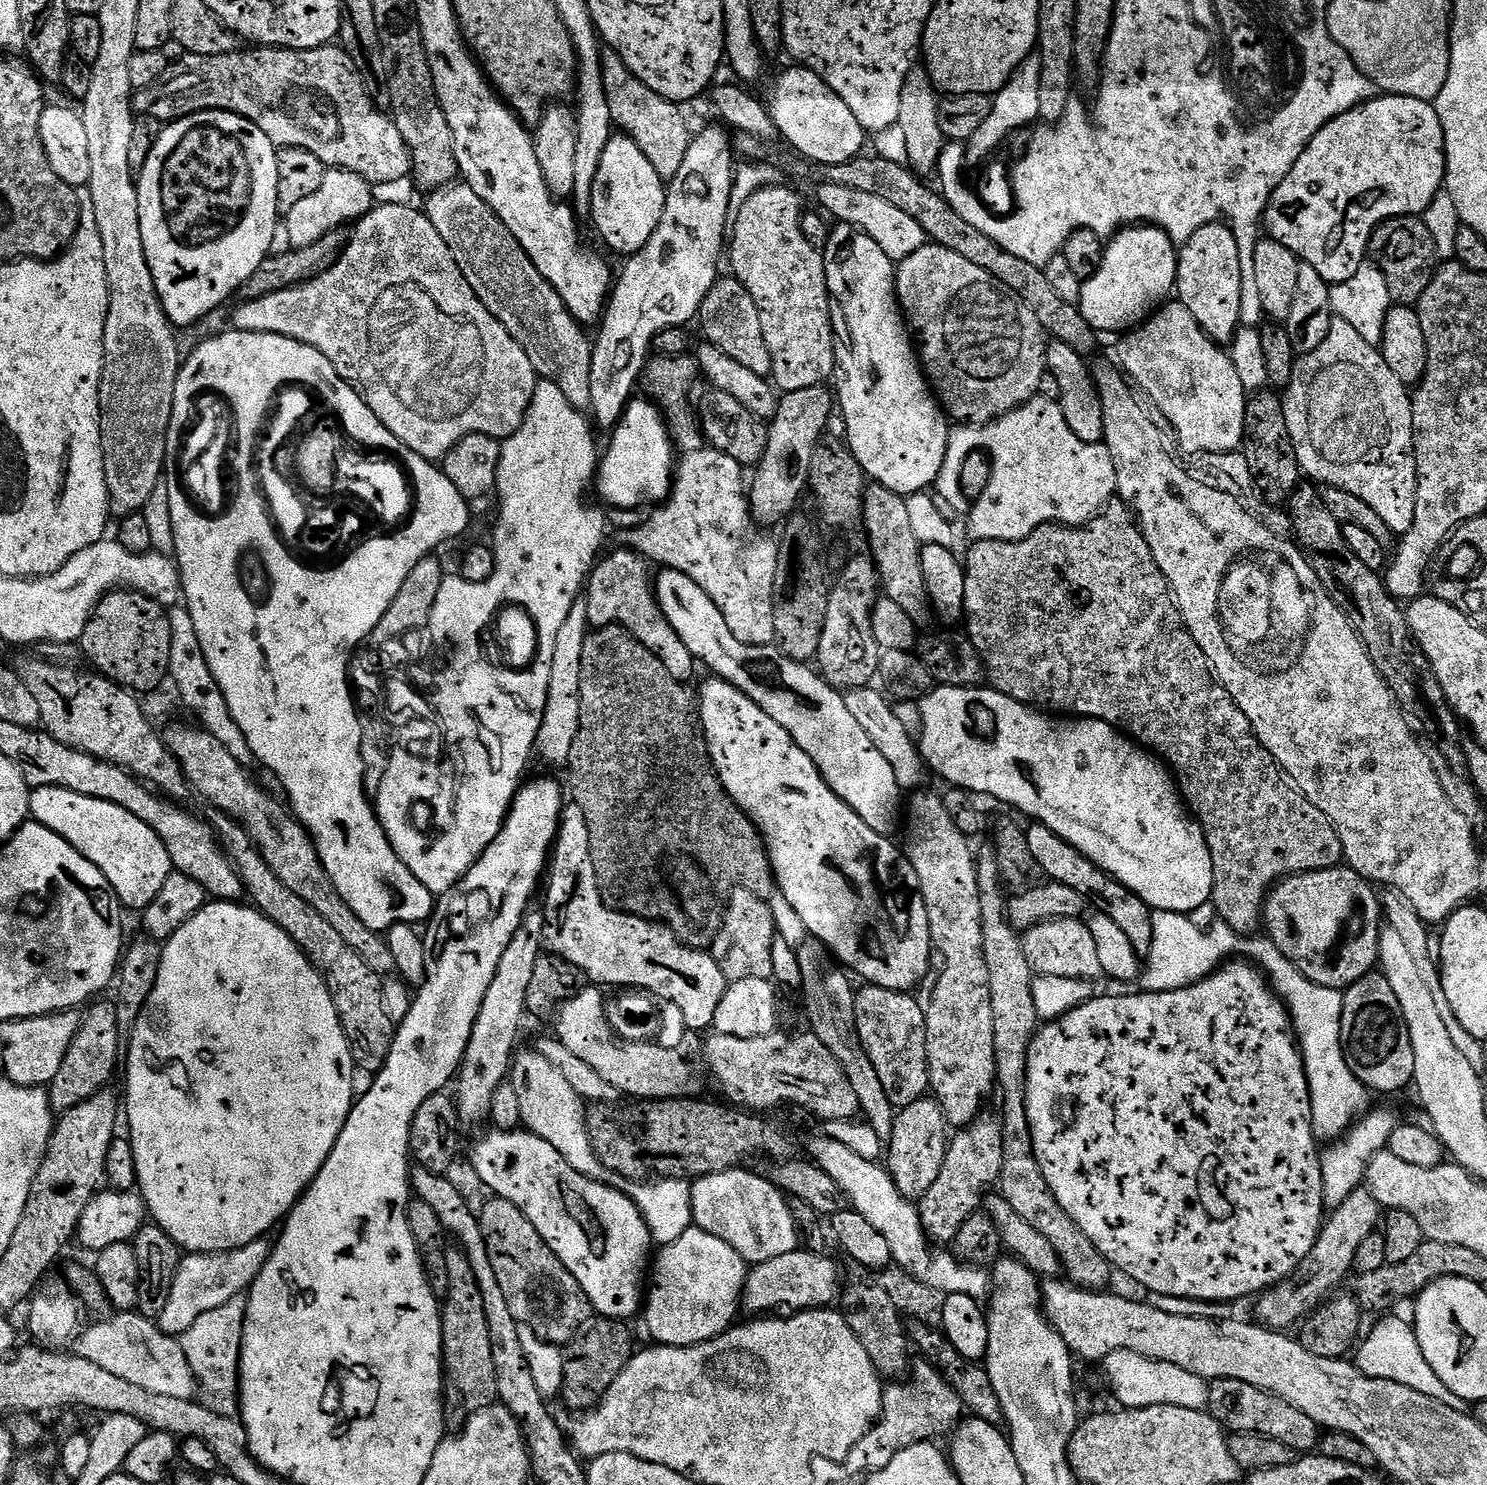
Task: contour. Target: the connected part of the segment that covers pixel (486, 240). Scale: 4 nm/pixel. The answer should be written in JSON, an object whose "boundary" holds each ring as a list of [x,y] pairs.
{"boundary":[[[453,182],[427,193],[426,214],[434,222],[434,230],[442,234],[442,242],[450,246],[458,270],[470,282],[470,290],[478,294],[482,306],[490,310],[506,326],[506,330],[526,350],[530,366],[541,380],[555,380],[556,385],[581,410],[590,406],[590,358],[592,340],[585,329],[566,310],[562,298],[530,262],[526,250],[518,246],[518,238],[506,230],[502,218],[490,210],[469,184]]]}

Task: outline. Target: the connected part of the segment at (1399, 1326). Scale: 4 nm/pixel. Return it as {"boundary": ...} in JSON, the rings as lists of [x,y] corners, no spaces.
{"boundary":[[[1395,1321],[1393,1327],[1372,1328],[1369,1332],[1367,1329],[1366,1335],[1359,1341],[1354,1352],[1354,1363],[1362,1370],[1362,1374],[1410,1386],[1410,1390],[1418,1390],[1418,1394],[1426,1394],[1431,1400],[1450,1406],[1450,1410],[1468,1412],[1469,1401],[1458,1398],[1458,1394],[1454,1394],[1446,1386],[1446,1382],[1442,1382],[1442,1378],[1434,1374],[1430,1362],[1426,1362],[1426,1354],[1422,1354],[1422,1346],[1418,1346],[1415,1327],[1400,1321]]]}

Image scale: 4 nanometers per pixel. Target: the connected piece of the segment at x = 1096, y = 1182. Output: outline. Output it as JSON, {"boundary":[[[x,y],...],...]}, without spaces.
{"boundary":[[[1228,962],[1216,969],[1211,976],[1205,980],[1200,980],[1197,984],[1191,984],[1185,988],[1170,988],[1158,992],[1141,990],[1137,996],[1100,996],[1085,1002],[1074,1010],[1070,1010],[1064,1016],[1059,1016],[1057,1020],[1050,1020],[1041,1023],[1037,1027],[1036,1035],[1033,1036],[1028,1047],[1028,1069],[1026,1070],[1026,1114],[1030,1122],[1030,1134],[1034,1142],[1034,1154],[1038,1166],[1042,1170],[1042,1178],[1046,1178],[1046,1186],[1058,1198],[1058,1206],[1078,1222],[1082,1234],[1098,1246],[1098,1250],[1108,1259],[1117,1273],[1125,1272],[1136,1284],[1141,1284],[1149,1293],[1157,1292],[1162,1295],[1172,1295],[1174,1298],[1205,1300],[1208,1303],[1239,1302],[1247,1296],[1255,1297],[1257,1294],[1267,1292],[1270,1288],[1275,1288],[1288,1276],[1295,1272],[1314,1250],[1314,1242],[1320,1237],[1320,1230],[1324,1227],[1326,1219],[1326,1209],[1324,1207],[1324,1191],[1322,1190],[1322,1166],[1320,1165],[1321,1149],[1316,1149],[1318,1137],[1312,1129],[1312,1099],[1308,1089],[1308,1075],[1304,1069],[1304,1055],[1300,1052],[1300,1046],[1296,1038],[1296,1029],[1292,1027],[1287,1007],[1283,1000],[1272,990],[1267,976],[1259,967],[1248,962]]]}

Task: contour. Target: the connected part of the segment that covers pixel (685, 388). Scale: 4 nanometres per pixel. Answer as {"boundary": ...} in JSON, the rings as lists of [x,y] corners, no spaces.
{"boundary":[[[685,354],[682,356],[662,356],[653,355],[648,363],[644,365],[644,373],[642,375],[642,388],[645,388],[647,399],[653,401],[660,414],[664,418],[664,425],[668,428],[668,436],[671,438],[677,453],[693,452],[699,448],[705,447],[704,430],[700,422],[697,409],[694,407],[694,396],[692,400],[692,383],[696,379],[701,379],[701,370],[697,364],[695,355]]]}

